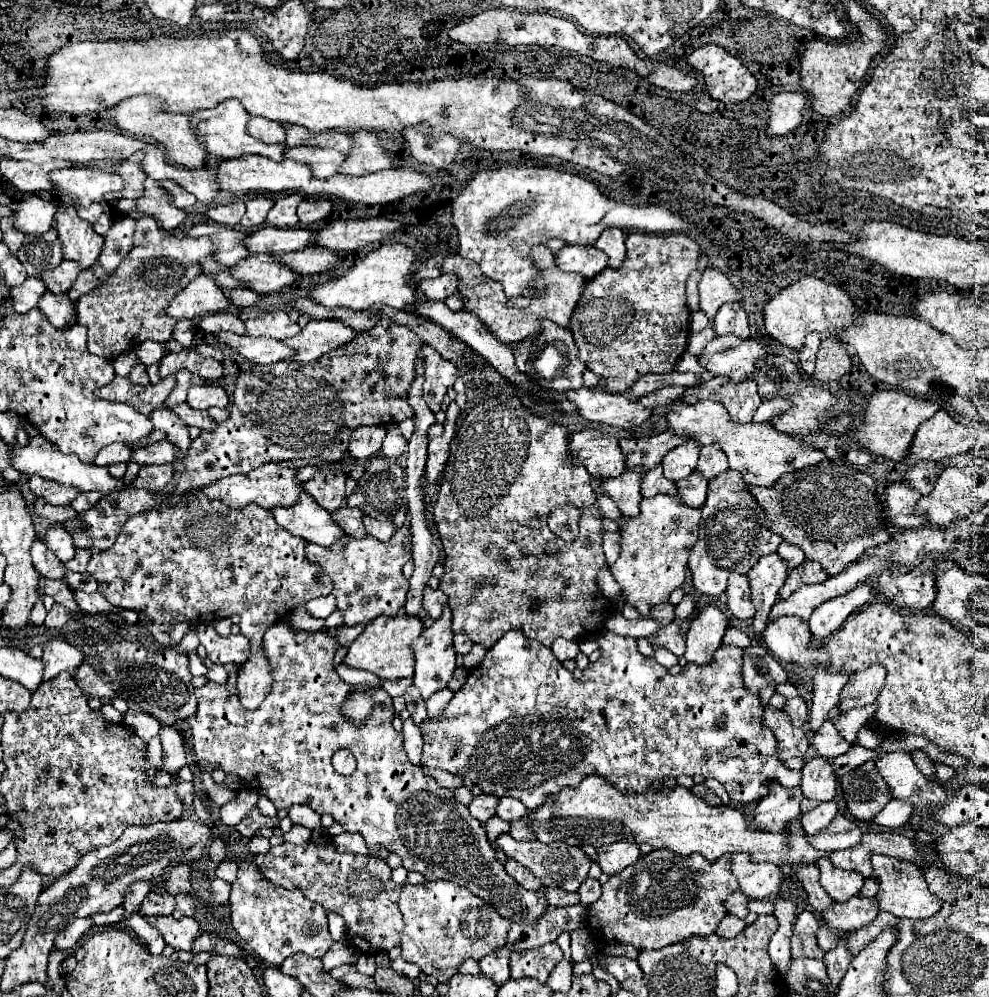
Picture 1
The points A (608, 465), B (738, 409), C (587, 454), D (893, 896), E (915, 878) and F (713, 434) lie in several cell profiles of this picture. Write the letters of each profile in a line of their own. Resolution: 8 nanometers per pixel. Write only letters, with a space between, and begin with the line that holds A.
A C
B
D E
F

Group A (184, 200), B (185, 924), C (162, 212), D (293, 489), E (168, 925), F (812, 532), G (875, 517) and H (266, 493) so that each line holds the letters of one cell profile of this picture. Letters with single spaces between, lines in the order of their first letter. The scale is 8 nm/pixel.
A
B E
C
D H
F G

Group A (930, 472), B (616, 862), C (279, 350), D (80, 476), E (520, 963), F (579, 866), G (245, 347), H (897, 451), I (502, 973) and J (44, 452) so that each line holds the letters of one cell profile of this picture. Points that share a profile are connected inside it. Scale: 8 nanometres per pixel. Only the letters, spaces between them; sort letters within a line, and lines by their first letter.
A
B
C G
D J
E
F
H
I

